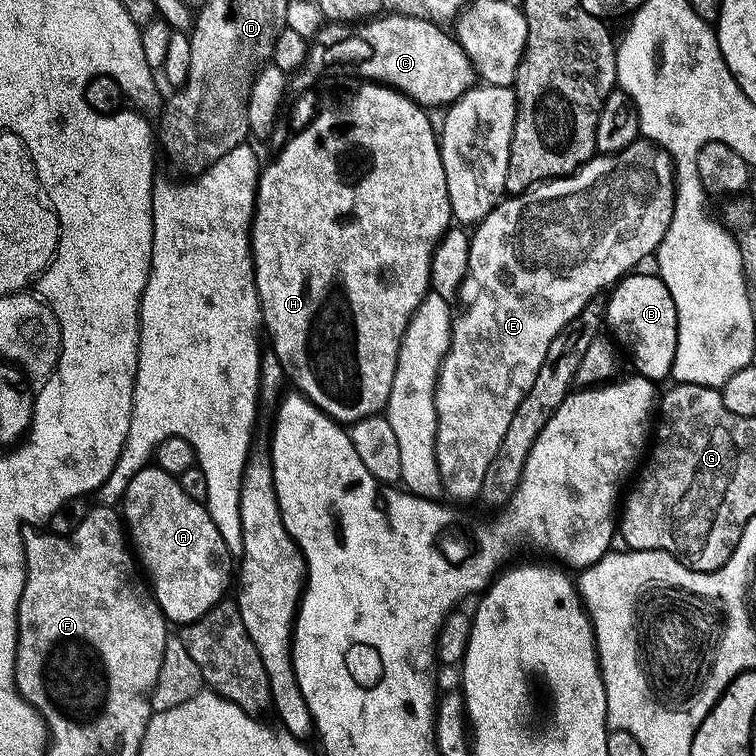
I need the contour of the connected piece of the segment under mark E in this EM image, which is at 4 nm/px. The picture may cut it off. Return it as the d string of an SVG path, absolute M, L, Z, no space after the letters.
M647 142L631 144L616 156L597 155L589 164L585 164L572 176L560 180L551 180L546 184L536 185L522 195L507 197L495 207L492 213L480 223L472 236L470 270L467 282L460 288L459 301L464 304L464 314L460 313L453 319L451 344L449 352L441 366L435 406L437 410L437 466L442 478L443 495L454 504L470 502L479 499L484 486L484 478L490 469L494 458L498 456L500 446L506 438L506 433L512 423L520 404L528 396L538 374L546 362L548 350L559 334L576 318L582 310L597 299L600 291L607 291L611 286L618 284L625 276L635 273L636 268L643 260L651 261L660 250L661 242L672 225L674 210L676 209L676 169L668 153Z

